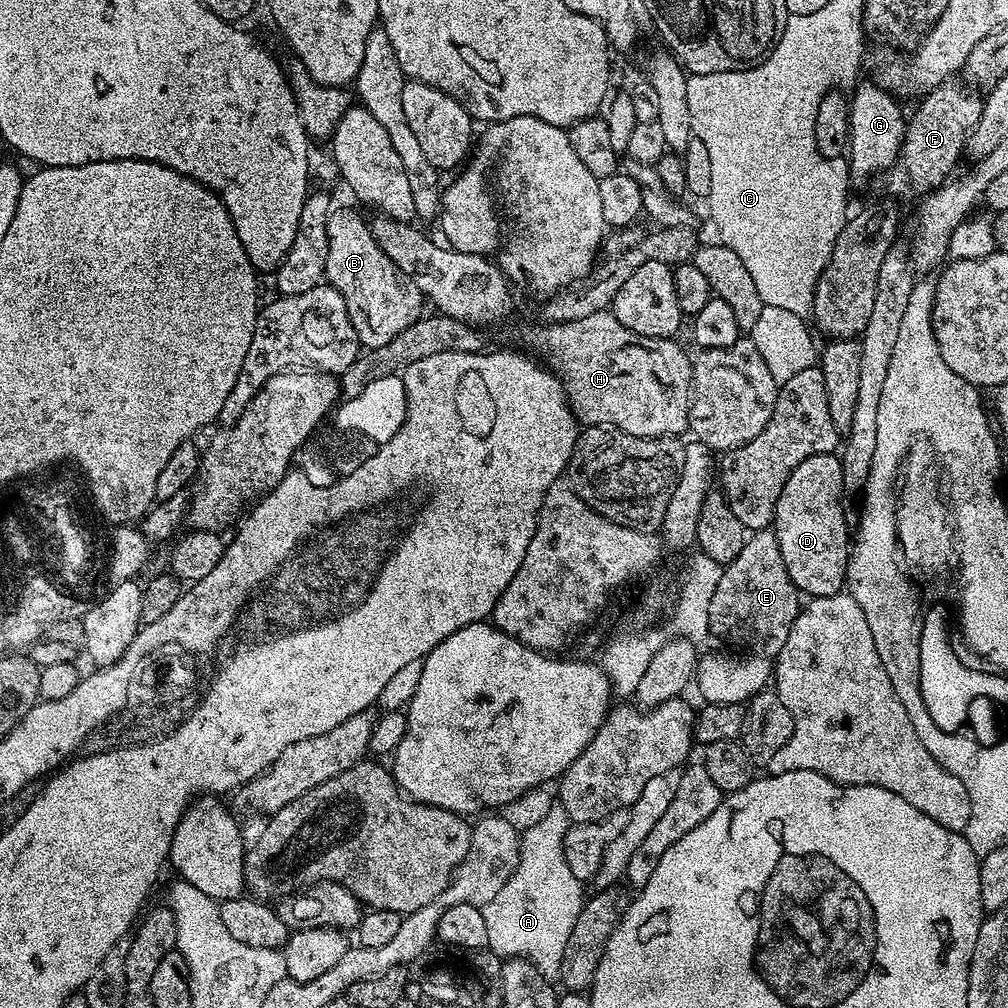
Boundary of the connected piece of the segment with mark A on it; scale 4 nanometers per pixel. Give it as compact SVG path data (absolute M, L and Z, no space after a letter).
M556 802L542 822L523 829L520 861L510 882L483 907L488 947L501 958L526 958L546 978L559 973L562 950L566 950L566 942L586 899L585 885L574 878L574 870L566 863L564 839L569 827L566 810Z

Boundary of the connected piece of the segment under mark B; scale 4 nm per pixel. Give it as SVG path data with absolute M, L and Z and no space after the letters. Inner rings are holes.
M333 207L326 222L326 238L330 238L330 254L326 254L324 274L327 283L336 288L346 302L348 317L358 334L361 349L386 346L390 338L398 338L398 334L402 334L406 326L420 319L426 308L424 296L418 290L418 286L414 286L414 282L406 278L406 274L402 274L402 270L378 246L367 219L364 221L352 208Z

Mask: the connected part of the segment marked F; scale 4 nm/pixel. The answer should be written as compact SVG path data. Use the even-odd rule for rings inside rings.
M945 82L932 89L919 101L904 130L904 141L896 161L886 169L882 179L888 183L889 197L897 201L919 201L939 188L957 171L956 163L965 153L968 134L978 118L982 118L984 101L963 83ZM964 87L964 88L963 88ZM976 96L977 97L976 97ZM897 196L897 197L896 197Z

